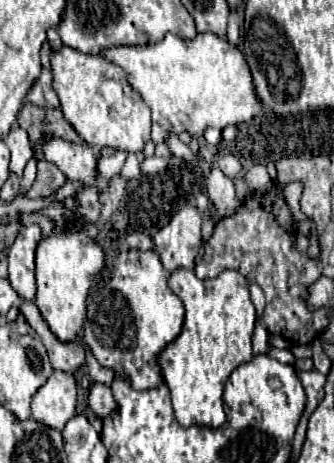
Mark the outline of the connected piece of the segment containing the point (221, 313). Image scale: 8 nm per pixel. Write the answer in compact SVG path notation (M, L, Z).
M178 268L168 278L168 286L186 308L186 320L180 336L160 354L176 420L182 428L220 428L226 422L222 400L224 384L234 368L250 362L254 356L252 332L256 310L250 300L248 282L234 270L222 272L212 280L198 280L192 270Z

